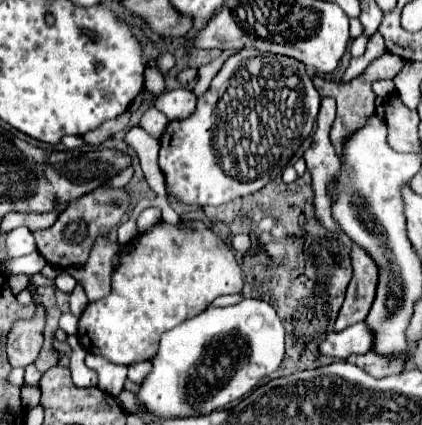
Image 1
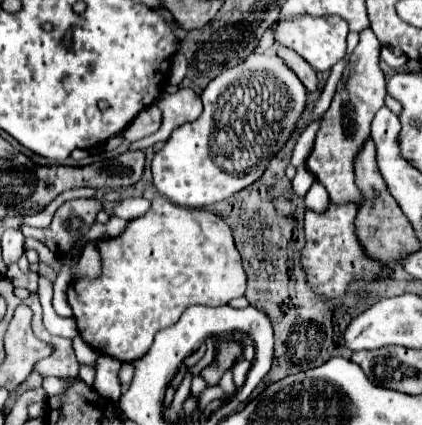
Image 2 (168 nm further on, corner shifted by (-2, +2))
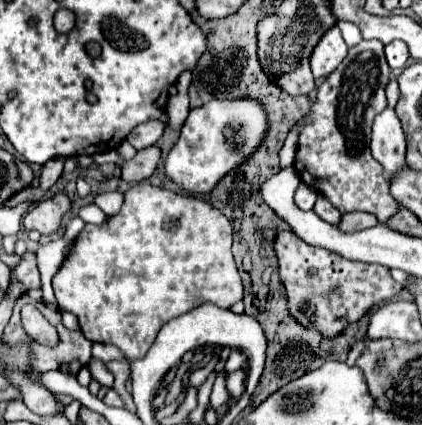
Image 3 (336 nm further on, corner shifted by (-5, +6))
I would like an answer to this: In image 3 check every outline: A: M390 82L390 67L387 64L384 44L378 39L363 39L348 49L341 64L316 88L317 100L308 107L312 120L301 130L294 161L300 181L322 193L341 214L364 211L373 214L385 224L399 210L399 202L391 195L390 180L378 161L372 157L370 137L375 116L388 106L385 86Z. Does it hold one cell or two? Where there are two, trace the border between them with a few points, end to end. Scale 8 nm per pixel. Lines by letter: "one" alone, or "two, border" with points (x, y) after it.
A: one

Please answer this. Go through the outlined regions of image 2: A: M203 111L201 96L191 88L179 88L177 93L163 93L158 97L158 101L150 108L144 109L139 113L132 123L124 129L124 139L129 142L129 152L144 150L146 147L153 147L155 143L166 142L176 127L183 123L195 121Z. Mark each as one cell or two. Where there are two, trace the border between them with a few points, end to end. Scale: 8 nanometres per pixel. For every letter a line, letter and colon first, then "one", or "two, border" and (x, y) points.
A: two, border (154, 104), (159, 108), (162, 116), (159, 129), (129, 144)

